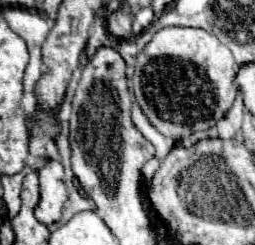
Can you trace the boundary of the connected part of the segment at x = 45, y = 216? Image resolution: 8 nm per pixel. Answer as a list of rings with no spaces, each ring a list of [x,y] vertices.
[[[48,159],[42,169],[38,169],[40,177],[40,203],[36,205],[36,219],[44,225],[56,223],[62,217],[64,203],[68,199],[68,189],[64,185],[64,169],[60,161]]]

